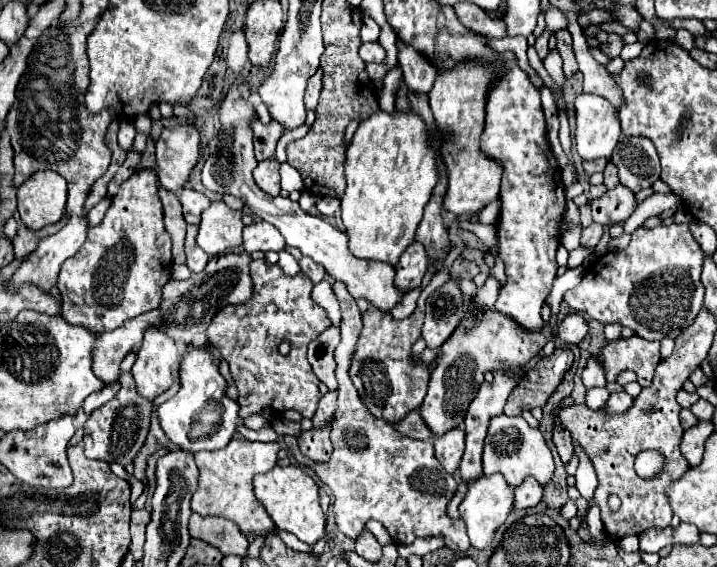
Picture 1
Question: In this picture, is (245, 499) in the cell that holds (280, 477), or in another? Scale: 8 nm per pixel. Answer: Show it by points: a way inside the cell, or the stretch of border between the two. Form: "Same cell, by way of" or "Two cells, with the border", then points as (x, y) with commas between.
Two cells, with the border (276, 528), (255, 496), (253, 480), (256, 475), (269, 473), (269, 470), (272, 470), (277, 465)

